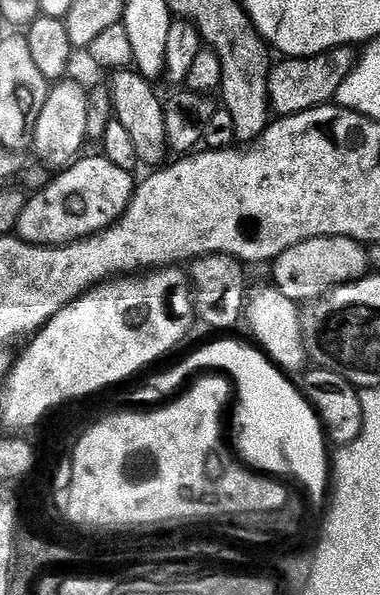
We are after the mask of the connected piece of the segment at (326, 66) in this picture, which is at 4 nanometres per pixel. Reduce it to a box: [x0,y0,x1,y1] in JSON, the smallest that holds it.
[268,46,358,118]

